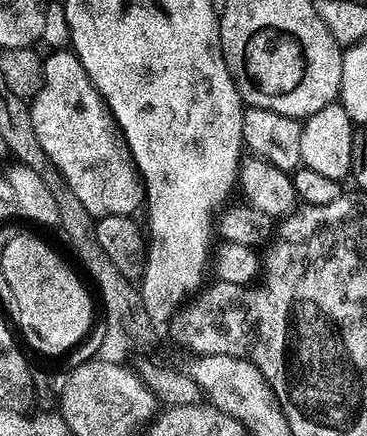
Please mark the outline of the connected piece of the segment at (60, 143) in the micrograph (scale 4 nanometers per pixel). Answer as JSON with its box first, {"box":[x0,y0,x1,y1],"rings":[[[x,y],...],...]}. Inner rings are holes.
{"box":[31,48,146,216],"rings":[[[65,48],[45,62],[45,87],[31,102],[35,136],[54,167],[61,169],[73,194],[93,216],[136,215],[146,201],[143,179],[117,119],[105,107],[85,66]]]}

